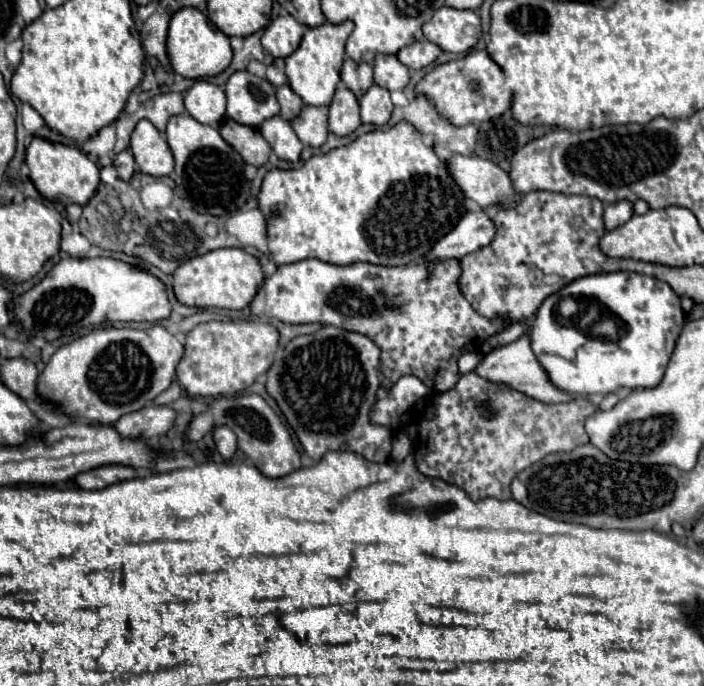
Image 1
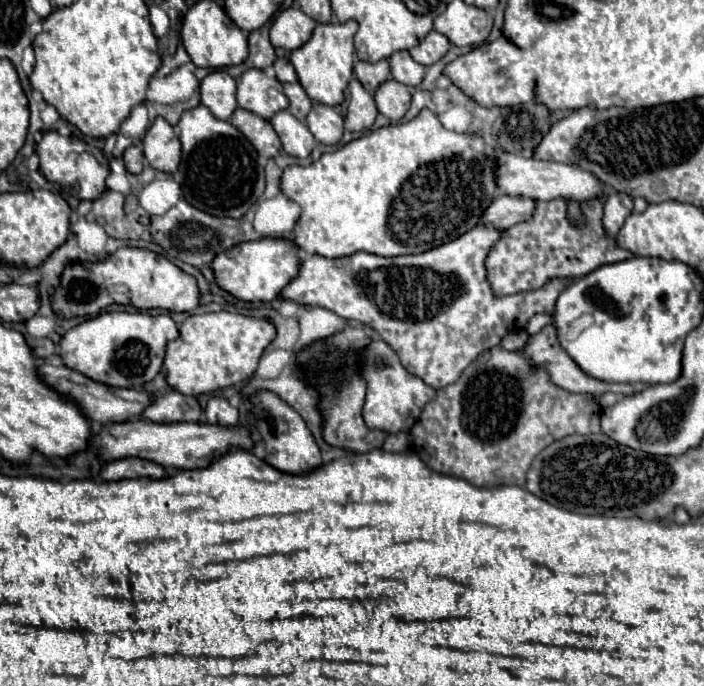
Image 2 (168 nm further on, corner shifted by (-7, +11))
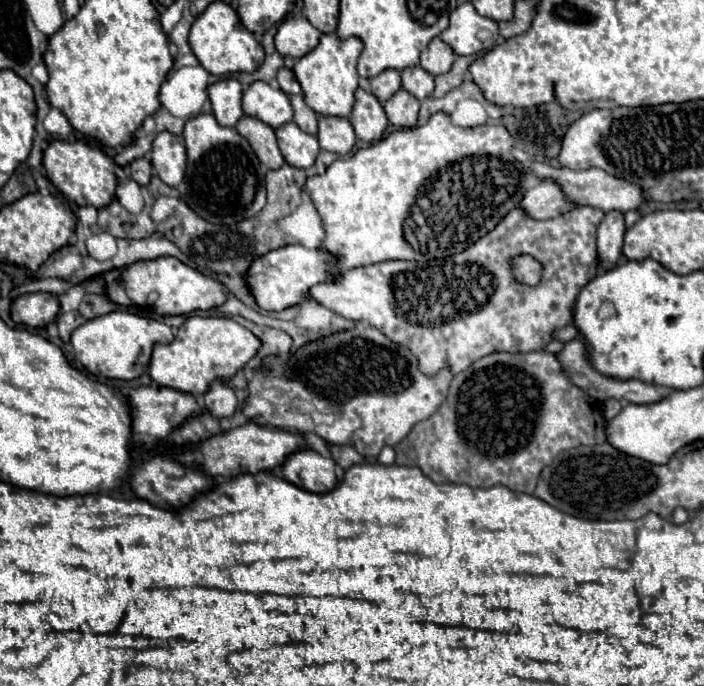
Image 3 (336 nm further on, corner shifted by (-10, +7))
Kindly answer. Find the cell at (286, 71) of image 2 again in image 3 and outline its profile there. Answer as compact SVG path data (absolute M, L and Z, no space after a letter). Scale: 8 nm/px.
M281 68L281 70L279 70L277 82L279 82L281 90L287 92L287 96L291 96L291 94L301 94L301 86L299 86L299 82L295 80L295 76L293 76L293 72L291 72L289 68Z

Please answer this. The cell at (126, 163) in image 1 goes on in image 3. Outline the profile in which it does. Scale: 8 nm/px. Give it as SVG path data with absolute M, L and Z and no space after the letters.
M137 158L135 162L129 164L129 174L131 174L131 180L135 180L139 186L147 186L153 176L151 162L147 158Z

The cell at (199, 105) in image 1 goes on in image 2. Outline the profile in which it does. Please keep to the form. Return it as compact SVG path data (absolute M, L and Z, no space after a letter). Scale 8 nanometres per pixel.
M214 70L200 82L202 104L220 120L230 120L236 110L236 82L226 70Z

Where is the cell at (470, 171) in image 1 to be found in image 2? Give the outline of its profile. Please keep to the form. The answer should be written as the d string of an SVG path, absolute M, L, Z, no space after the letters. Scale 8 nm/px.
M504 152L502 156L494 156L496 168L496 186L506 196L524 196L532 200L554 200L554 198L570 198L570 200L590 200L602 192L602 184L586 170L568 166L568 164L556 164L556 162L542 162L534 158L524 158L512 152Z

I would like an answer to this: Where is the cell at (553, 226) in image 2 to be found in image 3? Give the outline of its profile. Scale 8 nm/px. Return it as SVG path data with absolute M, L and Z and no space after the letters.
M517 256L513 260L513 276L529 286L535 286L541 276L541 264L531 256Z

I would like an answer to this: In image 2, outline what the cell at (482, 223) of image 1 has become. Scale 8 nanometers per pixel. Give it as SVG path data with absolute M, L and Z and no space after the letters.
M500 194L498 198L492 200L492 204L484 210L482 214L482 224L494 230L508 230L510 226L524 222L532 216L534 212L534 200L528 198L512 198Z

